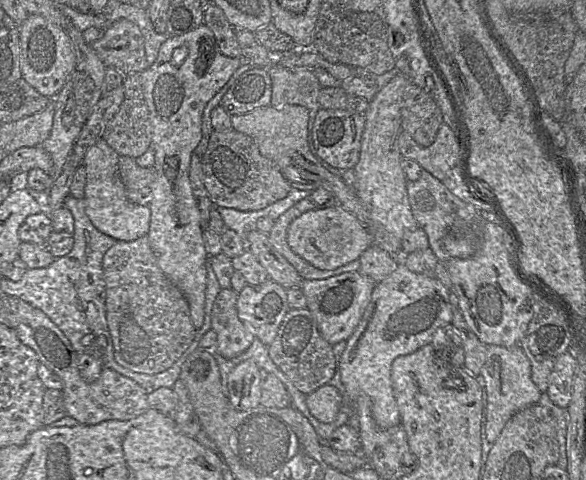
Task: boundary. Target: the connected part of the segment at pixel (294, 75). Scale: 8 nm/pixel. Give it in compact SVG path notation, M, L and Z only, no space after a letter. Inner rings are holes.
M271 65L267 71L272 86L270 106L281 107L289 104L305 107L309 113L309 132L311 133L316 113L321 109L318 102L321 87L314 72L311 69L285 68L279 65Z

